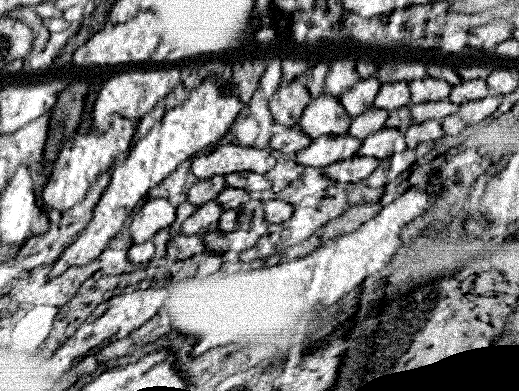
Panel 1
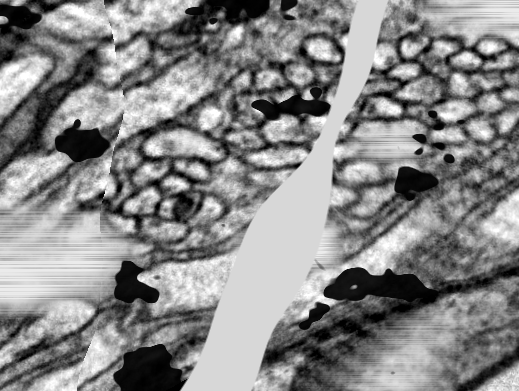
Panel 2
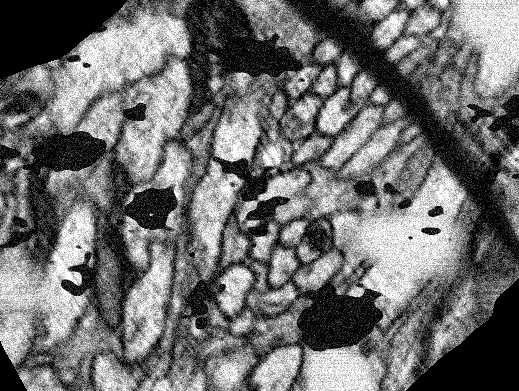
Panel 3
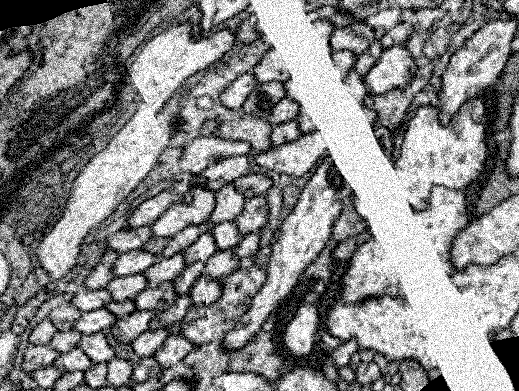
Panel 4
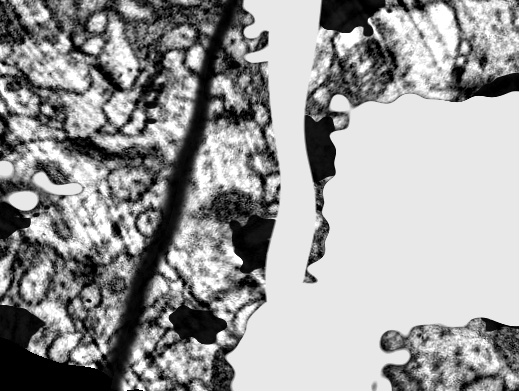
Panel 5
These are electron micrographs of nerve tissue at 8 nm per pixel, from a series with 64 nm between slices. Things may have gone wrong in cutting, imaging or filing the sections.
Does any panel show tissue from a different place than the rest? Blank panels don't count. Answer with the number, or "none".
5

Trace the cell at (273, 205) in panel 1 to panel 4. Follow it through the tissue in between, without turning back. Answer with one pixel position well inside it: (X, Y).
(232, 96)

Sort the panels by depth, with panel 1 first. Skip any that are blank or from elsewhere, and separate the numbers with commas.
1, 2, 3, 4

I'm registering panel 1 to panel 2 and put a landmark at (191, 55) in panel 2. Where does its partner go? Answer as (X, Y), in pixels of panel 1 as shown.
(216, 69)

